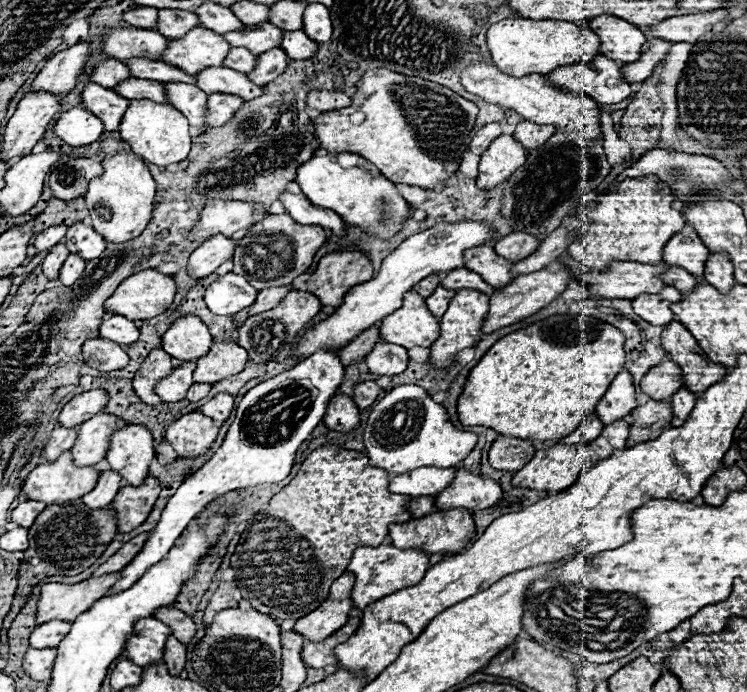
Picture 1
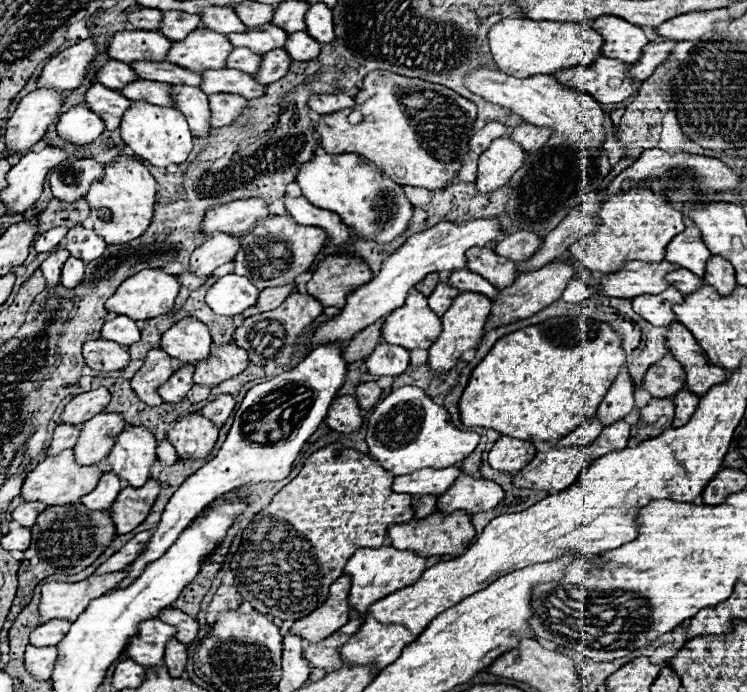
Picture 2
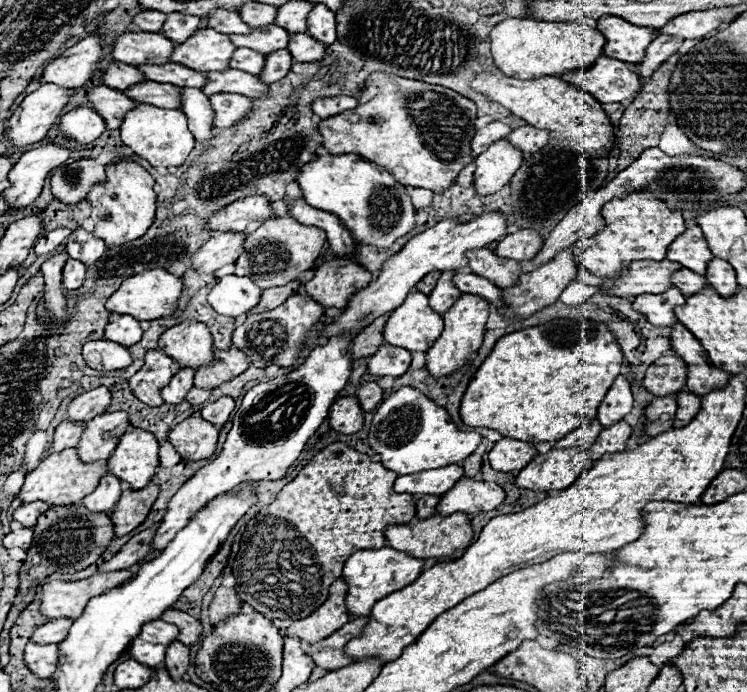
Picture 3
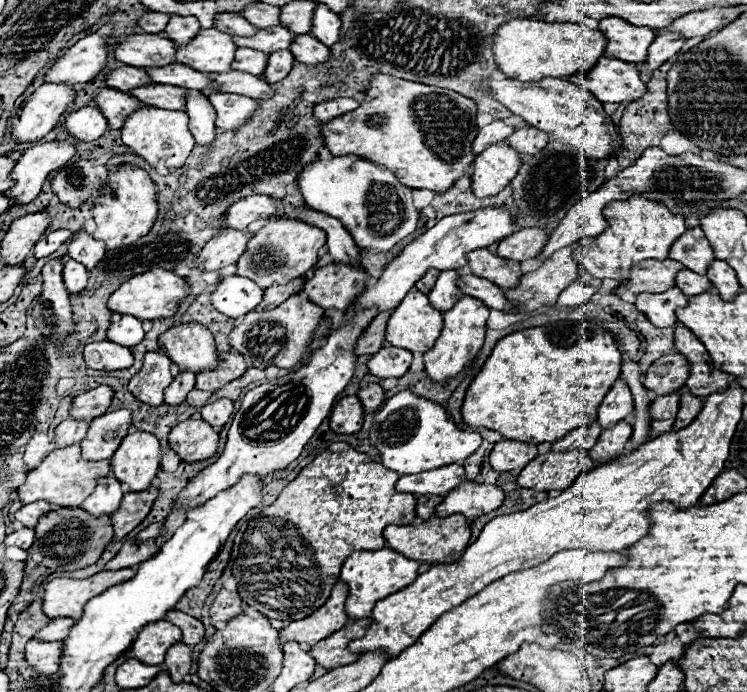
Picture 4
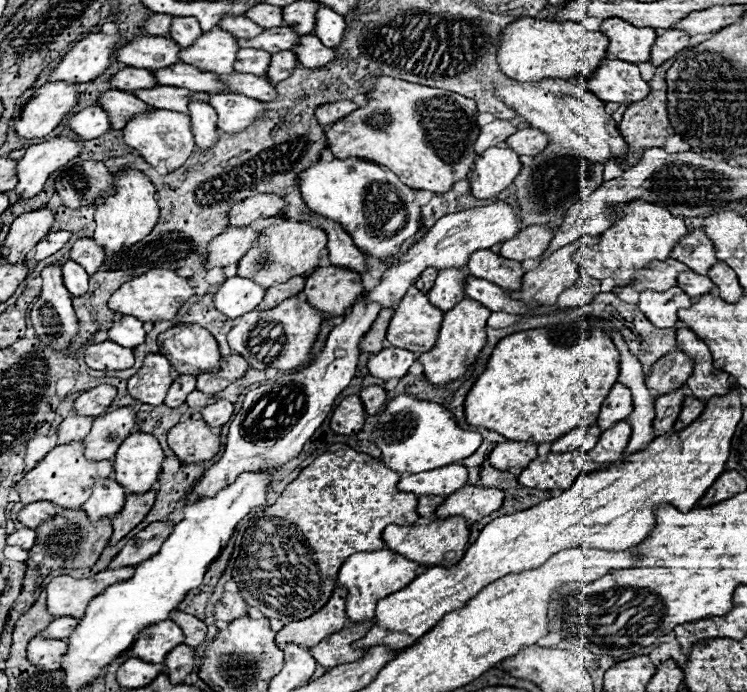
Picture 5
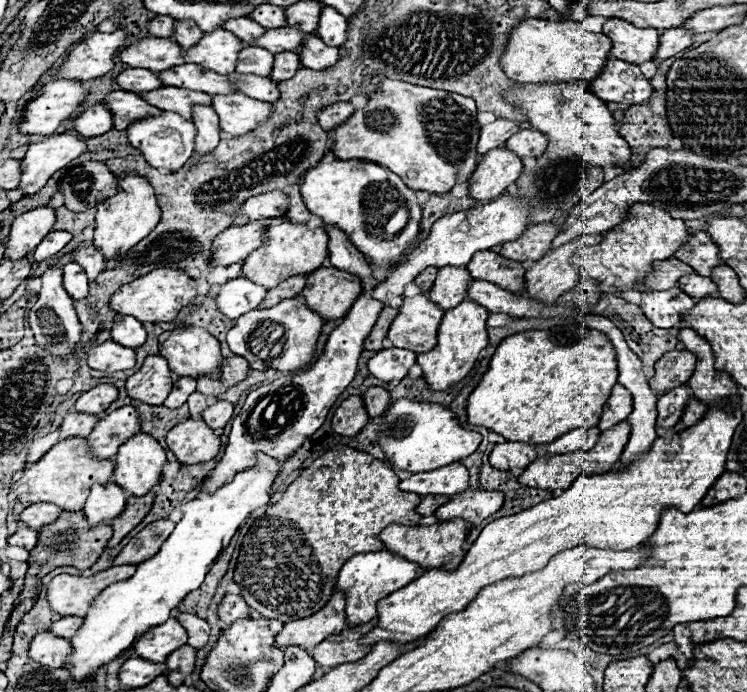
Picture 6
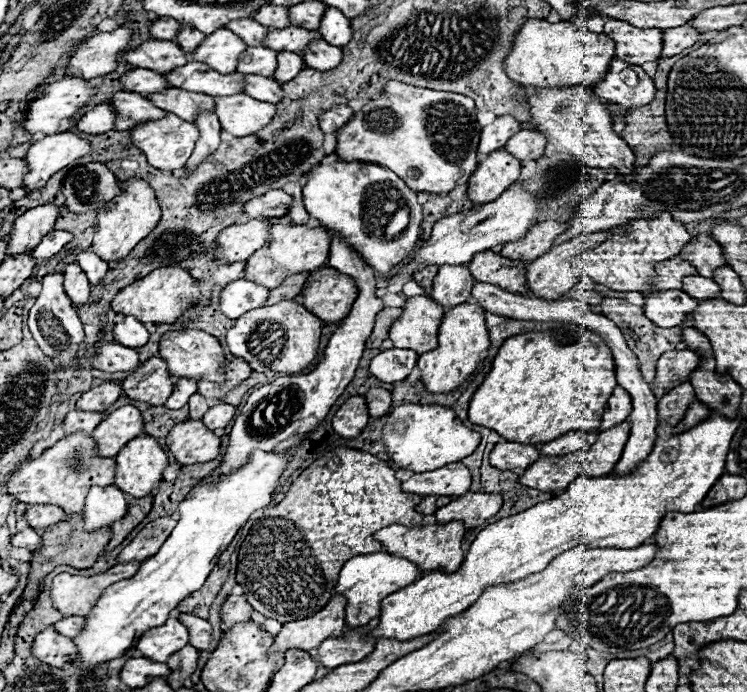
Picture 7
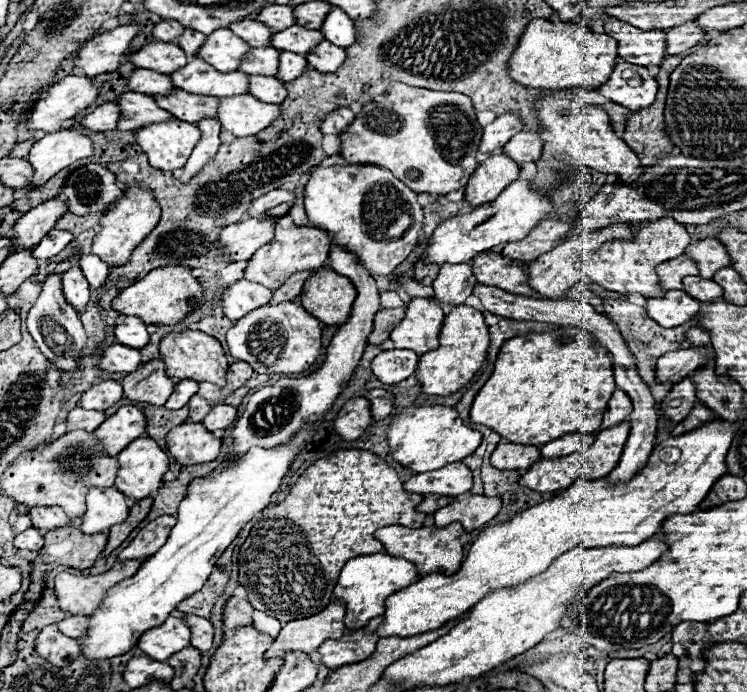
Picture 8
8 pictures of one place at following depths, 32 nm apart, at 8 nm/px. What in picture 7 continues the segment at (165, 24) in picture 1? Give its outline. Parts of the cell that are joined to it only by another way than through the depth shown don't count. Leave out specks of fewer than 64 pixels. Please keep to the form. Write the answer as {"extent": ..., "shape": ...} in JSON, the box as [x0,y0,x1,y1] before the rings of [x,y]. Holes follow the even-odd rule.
{"extent":[176,24,206,52],"shape":[[[180,24],[180,28],[182,28],[182,32],[178,32],[176,42],[180,44],[180,48],[184,48],[184,52],[192,52],[206,36],[202,32],[198,32],[196,28],[190,28],[190,24]]]}

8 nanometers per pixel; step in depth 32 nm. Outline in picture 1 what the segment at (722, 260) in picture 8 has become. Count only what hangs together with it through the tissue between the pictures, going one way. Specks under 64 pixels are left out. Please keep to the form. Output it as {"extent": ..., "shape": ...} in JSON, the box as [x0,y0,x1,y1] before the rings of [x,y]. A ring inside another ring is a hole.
{"extent":[664,226,708,276],"shape":[[[684,226],[682,232],[678,232],[678,236],[672,236],[664,248],[664,262],[668,266],[680,266],[694,276],[704,274],[706,258],[708,248],[702,244],[692,226]]]}

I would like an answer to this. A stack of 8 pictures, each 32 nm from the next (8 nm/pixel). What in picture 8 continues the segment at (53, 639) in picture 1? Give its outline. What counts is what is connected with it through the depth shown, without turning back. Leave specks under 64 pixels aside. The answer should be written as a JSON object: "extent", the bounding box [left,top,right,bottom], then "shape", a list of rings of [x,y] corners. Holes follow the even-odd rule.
{"extent":[58,616,88,638],"shape":[[[70,616],[62,622],[58,622],[58,630],[70,638],[80,638],[88,630],[88,618],[86,616]]]}

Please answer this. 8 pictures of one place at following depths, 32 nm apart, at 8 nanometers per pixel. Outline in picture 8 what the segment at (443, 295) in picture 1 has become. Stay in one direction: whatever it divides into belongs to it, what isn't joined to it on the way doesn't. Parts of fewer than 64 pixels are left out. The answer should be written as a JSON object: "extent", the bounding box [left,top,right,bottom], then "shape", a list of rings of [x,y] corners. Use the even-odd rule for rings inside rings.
{"extent":[432,262,476,306],"shape":[[[472,262],[442,264],[432,284],[434,300],[454,306],[464,304],[464,300],[472,294],[474,286],[476,286],[476,278],[472,276]]]}

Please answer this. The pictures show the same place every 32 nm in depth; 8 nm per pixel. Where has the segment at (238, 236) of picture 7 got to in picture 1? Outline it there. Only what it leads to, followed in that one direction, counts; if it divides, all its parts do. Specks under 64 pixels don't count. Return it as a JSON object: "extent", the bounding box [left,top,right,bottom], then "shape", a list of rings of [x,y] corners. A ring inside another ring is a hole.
{"extent":[186,234,236,278],"shape":[[[218,234],[218,236],[212,236],[210,240],[202,242],[188,258],[188,266],[186,266],[186,272],[192,276],[192,278],[204,278],[208,274],[212,274],[224,260],[232,258],[234,256],[234,250],[236,250],[236,244]]]}

